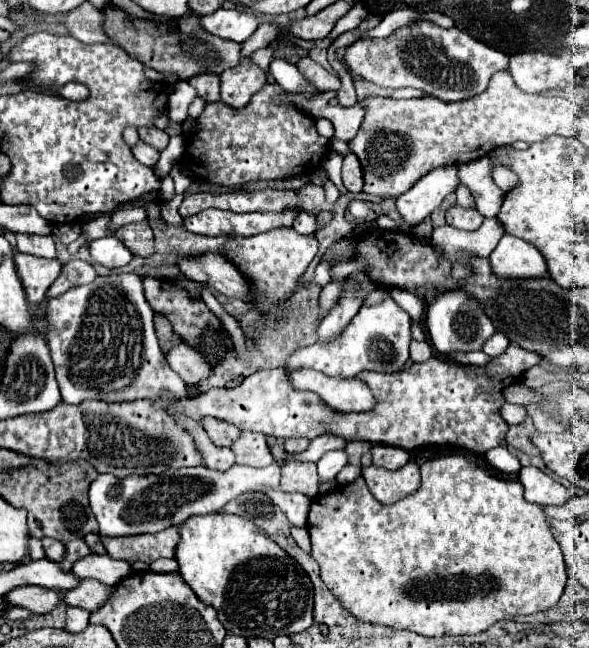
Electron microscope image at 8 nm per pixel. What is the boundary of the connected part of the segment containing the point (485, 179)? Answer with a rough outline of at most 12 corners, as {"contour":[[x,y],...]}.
{"contour":[[490,157],[458,165],[458,179],[478,213],[496,217],[504,191],[494,185]]}

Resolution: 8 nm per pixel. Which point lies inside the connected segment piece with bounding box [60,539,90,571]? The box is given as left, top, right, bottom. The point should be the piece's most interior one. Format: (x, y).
(76, 550)

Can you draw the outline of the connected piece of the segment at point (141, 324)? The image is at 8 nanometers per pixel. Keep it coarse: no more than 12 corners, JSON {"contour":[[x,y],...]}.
{"contour":[[134,273],[46,305],[64,403],[186,397]]}

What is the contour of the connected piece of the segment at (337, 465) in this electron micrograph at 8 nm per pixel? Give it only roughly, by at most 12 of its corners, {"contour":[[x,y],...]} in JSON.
{"contour":[[344,449],[322,455],[320,483],[334,479],[346,465]]}

